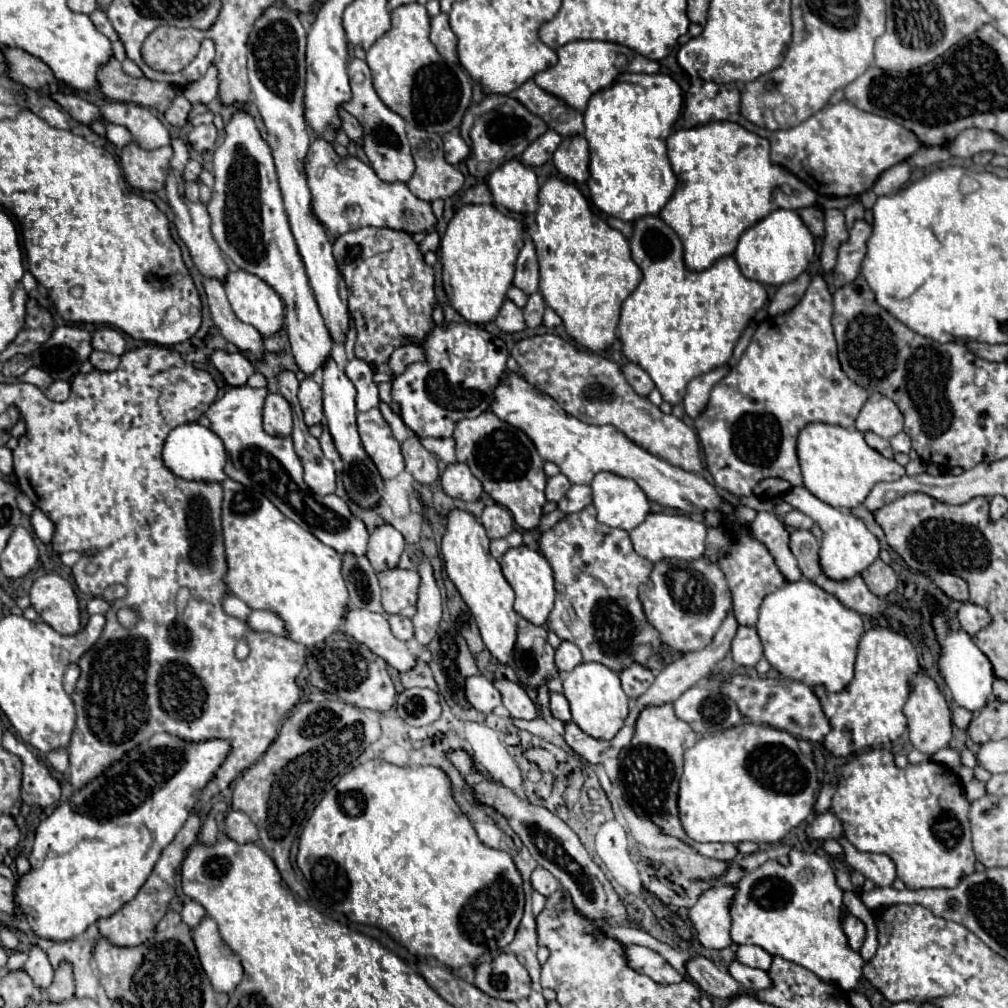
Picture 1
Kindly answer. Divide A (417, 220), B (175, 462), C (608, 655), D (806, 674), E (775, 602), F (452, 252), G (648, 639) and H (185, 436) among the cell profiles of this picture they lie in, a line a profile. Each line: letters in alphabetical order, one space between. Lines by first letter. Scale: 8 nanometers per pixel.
A
B H
C G
D E
F

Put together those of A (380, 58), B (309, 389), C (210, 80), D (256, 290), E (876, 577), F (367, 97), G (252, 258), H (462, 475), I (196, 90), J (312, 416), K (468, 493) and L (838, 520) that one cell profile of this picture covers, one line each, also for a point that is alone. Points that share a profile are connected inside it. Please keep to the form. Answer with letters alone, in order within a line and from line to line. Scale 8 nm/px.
A
B J
C I
D
E
F
G
H K
L

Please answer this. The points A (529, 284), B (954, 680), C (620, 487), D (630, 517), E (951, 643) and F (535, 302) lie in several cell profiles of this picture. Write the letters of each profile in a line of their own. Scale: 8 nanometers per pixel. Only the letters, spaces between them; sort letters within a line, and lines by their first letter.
A
B E
C D
F

